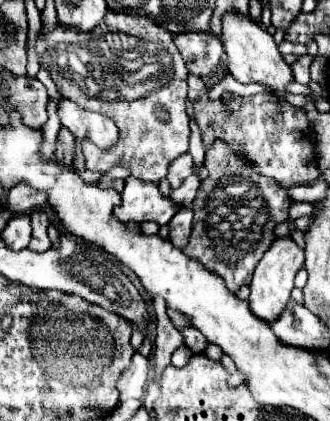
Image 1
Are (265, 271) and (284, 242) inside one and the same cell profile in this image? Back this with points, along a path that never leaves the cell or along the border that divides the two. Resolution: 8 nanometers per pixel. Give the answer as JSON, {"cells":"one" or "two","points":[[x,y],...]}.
{"cells":"one","points":[[281,260]]}

